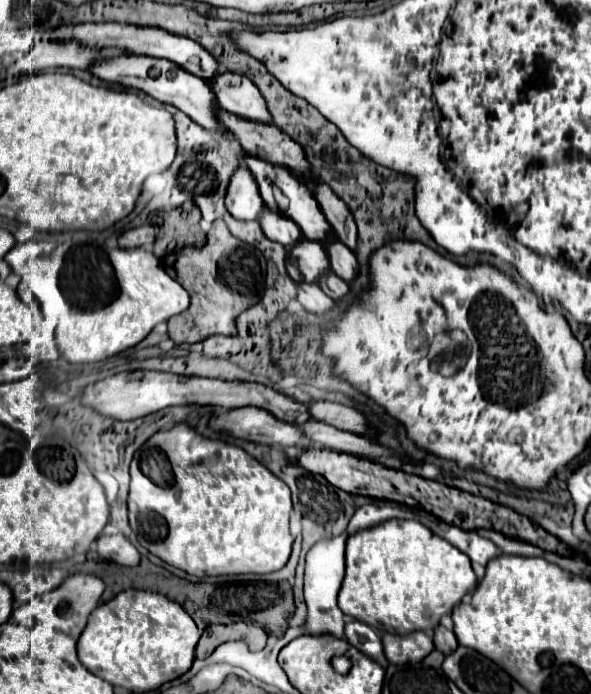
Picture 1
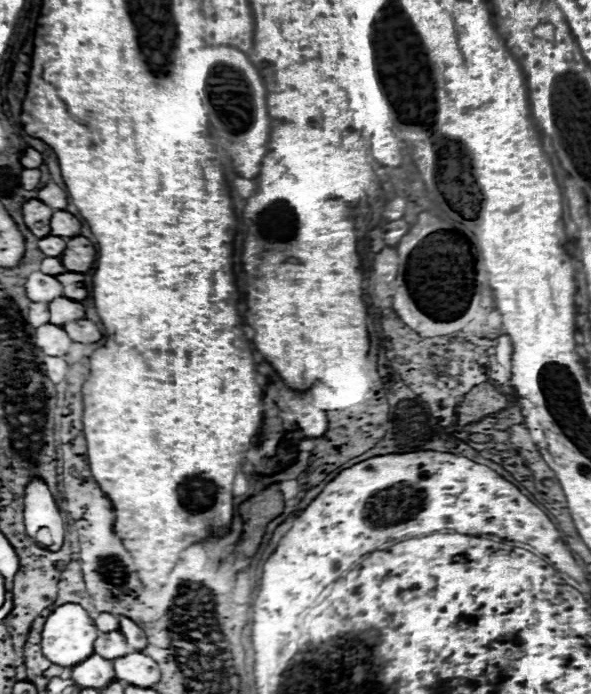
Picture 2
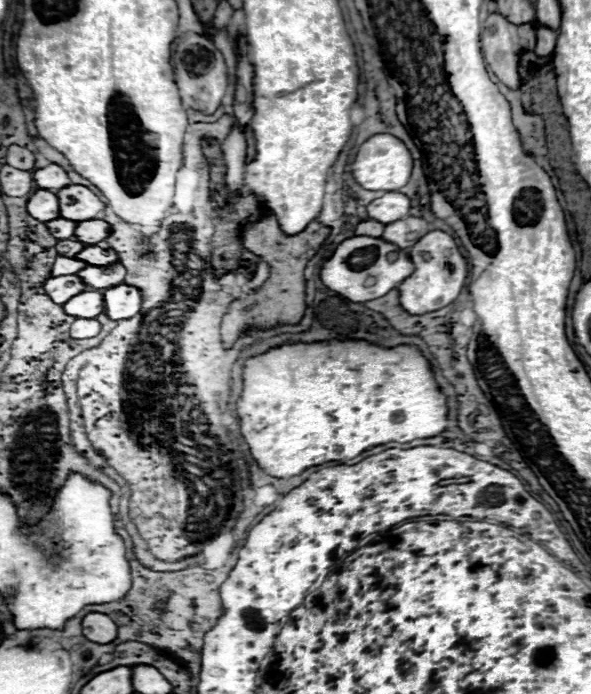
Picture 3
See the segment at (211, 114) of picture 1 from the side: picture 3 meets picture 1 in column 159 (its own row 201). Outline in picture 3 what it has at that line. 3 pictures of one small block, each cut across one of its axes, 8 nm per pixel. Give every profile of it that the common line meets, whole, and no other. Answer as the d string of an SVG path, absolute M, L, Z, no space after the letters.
M72 184L68 188L62 188L62 192L56 192L56 196L60 204L60 218L72 222L92 220L98 216L100 210L104 210L104 204L86 186Z

